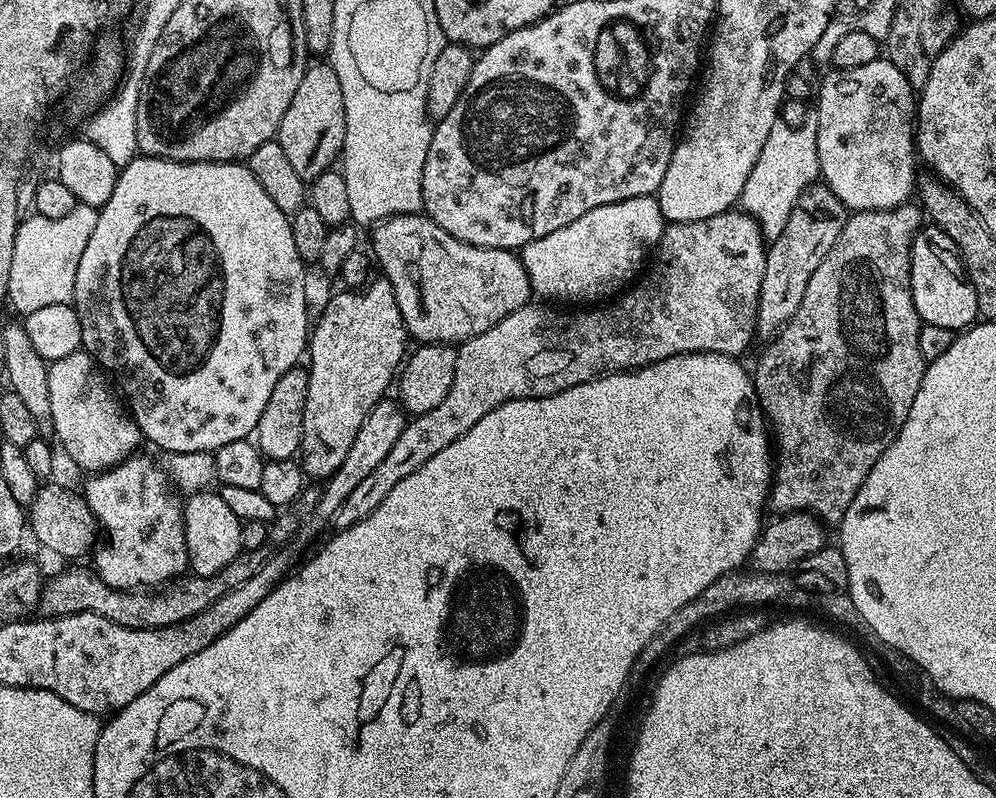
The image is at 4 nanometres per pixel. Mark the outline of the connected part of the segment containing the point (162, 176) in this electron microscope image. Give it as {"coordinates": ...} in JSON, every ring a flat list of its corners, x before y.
{"coordinates":[[140,154,124,168,119,169,114,194,110,194,110,198,105,202,104,207,97,211,94,234,90,234,90,242,86,242,86,250,82,250,82,258,78,262,78,278,74,278,74,294,72,295,71,305,76,309,78,322,82,326,83,351,91,354,93,360,111,377,114,384,114,379,116,379,117,385,115,384,115,387,119,389,122,396,122,391,124,391,125,397,123,396,123,399,126,401,127,411,132,419,136,421,137,426,140,427,141,437,147,443,149,440,150,443,157,444,162,450,161,453,164,454,170,452,215,453,217,448,226,446,226,442,247,440,255,433,258,418,262,418,262,410,266,410,266,401,270,399,270,394,274,391,274,385,278,383,278,378,282,378,282,374,286,374,286,370,297,367,301,363,300,355,303,352,305,355,306,349,309,347,310,316,308,320,308,288,304,285,304,271,306,271,304,259,300,257,298,249,294,247,294,234,292,233,292,222,289,213,278,210,278,206,274,206,274,202,267,196,266,190,262,190,262,186,258,186,258,178,254,178,254,174,250,174,250,170,243,163,203,164,202,162,194,162,193,164,183,164,182,162,163,160,162,158]]}

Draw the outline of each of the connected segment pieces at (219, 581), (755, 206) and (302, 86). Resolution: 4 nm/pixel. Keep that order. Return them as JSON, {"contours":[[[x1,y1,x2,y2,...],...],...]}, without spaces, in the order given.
{"contours":[[[267,547,258,550,242,550,227,566,222,566,218,574,209,576,198,576,195,574,185,574,171,581,168,590,133,590,123,592,117,588,111,588,96,573,95,567,76,568,80,566,68,566,65,572,57,574,53,580,49,579,44,588,40,591,38,612,41,617,51,618,53,616,77,616,80,612,97,612,102,618,110,618,110,622,118,622,118,626,127,628,165,628,171,624,181,624,184,620,189,620,194,614,200,614,222,594,230,594,230,590,242,586,242,582,254,578,258,570,267,562,270,552]],[[778,118,774,126,770,126,766,146,762,146,762,154,758,154,758,162,754,162,750,178,746,178,746,186,738,201,739,207,760,223,760,230,765,237,775,238,782,234,782,226,786,226,790,210,794,210,798,198,810,185,817,183,819,176,815,127,786,126,786,122]],[[316,62,304,71,302,82,298,82,298,90,294,90,294,98,290,98,290,106,286,106,286,114,282,114,282,122,278,139,290,166,294,166,298,178,311,182,318,174,329,171,332,164,344,151,344,135,346,134,346,110,342,102,342,86,338,83,338,74,334,74,331,63]]]}

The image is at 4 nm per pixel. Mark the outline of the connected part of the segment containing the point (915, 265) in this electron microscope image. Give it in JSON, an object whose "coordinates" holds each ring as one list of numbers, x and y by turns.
{"coordinates":[[921,227,912,239,912,249,908,257,910,258,910,290,914,298,914,310,920,315,923,323,930,326,946,326,953,330,964,330,977,323,980,307,976,301,974,286,968,281,968,271,964,269,958,246,954,246,952,239,941,228]]}

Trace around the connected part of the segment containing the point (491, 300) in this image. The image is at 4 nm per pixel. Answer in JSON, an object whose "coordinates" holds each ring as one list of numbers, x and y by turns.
{"coordinates":[[427,214,391,216,375,225,371,232,371,255,379,271,380,268,384,271,381,272,383,279,388,280,394,290,394,298,409,337,420,344,459,345,490,330,490,326,502,322,506,314,514,314,514,310,533,299,532,283,524,269,523,259,515,251,479,248,462,242,446,234,446,230,442,230,442,226,435,224]]}

